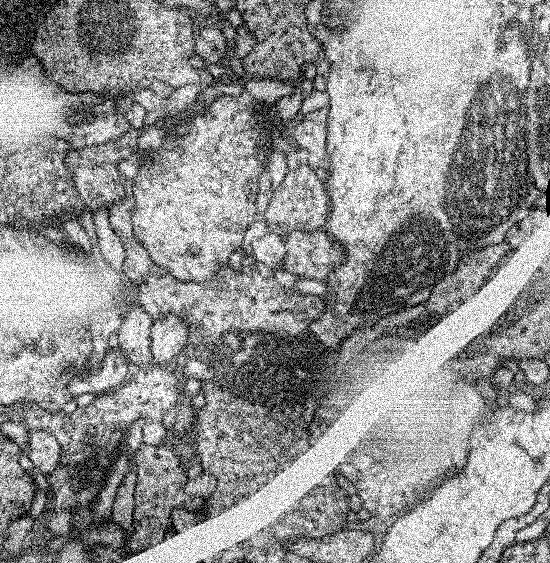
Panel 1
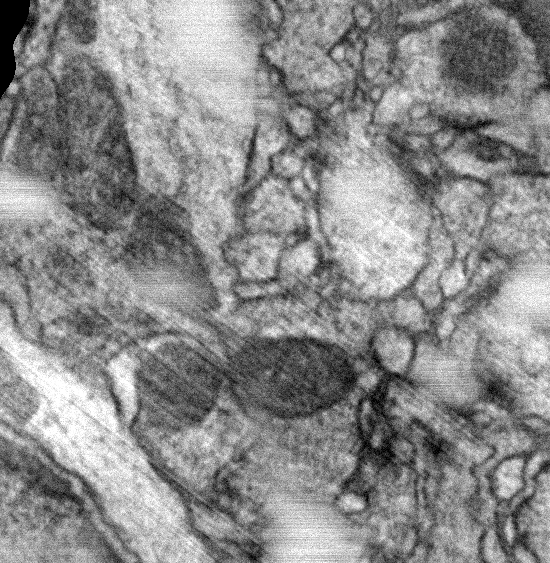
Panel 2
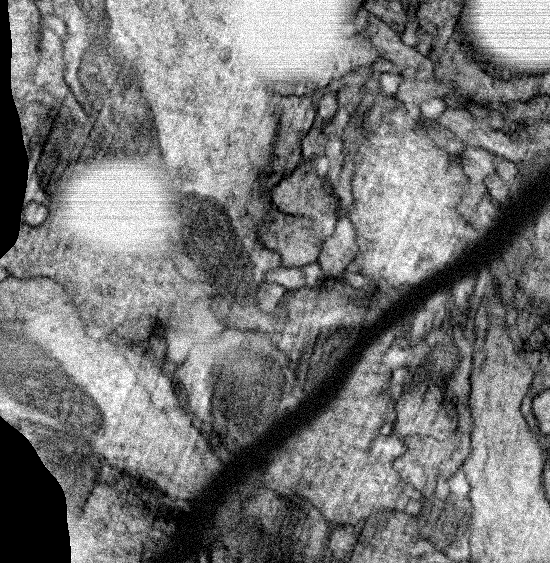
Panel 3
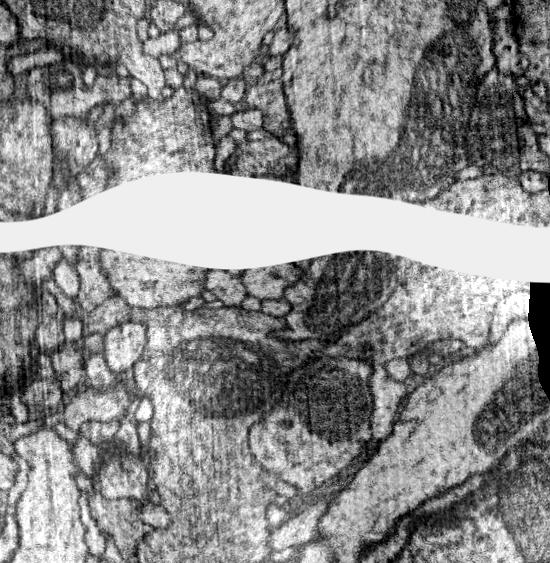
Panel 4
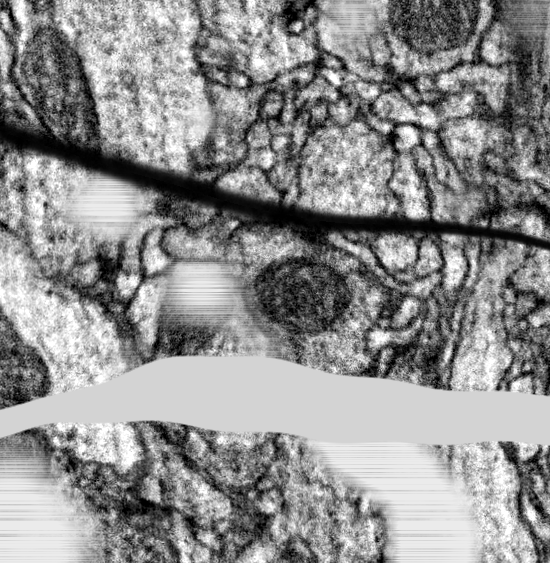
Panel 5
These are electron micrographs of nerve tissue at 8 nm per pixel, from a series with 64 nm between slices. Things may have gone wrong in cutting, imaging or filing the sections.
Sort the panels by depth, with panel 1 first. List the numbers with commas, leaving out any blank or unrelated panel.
1, 2, 4, 3, 5

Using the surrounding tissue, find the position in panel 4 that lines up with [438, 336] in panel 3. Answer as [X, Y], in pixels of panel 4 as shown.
[100, 402]

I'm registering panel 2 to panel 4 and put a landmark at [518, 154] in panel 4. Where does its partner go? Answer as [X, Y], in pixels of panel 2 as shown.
[14, 170]

